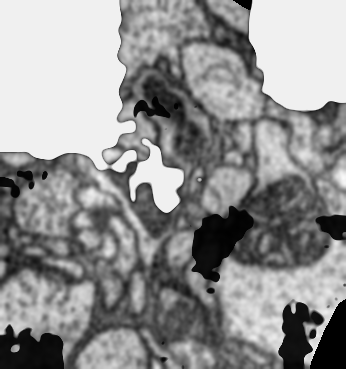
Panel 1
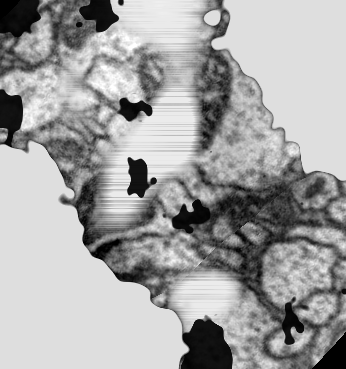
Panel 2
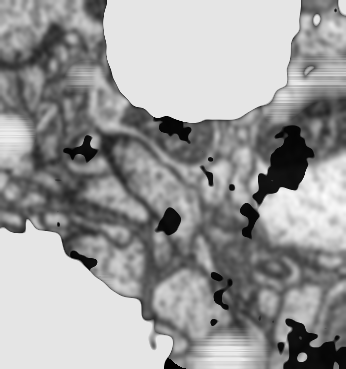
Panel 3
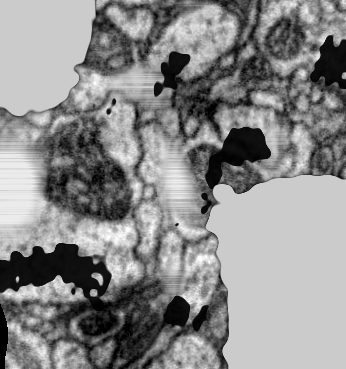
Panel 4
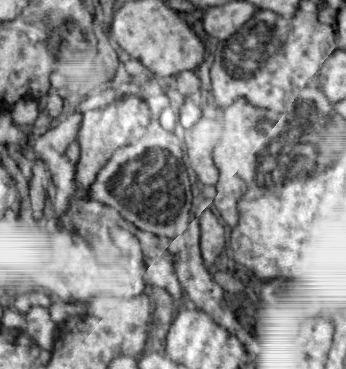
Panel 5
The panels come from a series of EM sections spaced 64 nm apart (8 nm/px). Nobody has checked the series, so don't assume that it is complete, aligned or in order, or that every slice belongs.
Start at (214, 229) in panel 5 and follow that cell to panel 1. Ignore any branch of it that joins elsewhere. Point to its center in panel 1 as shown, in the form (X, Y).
(180, 248)

